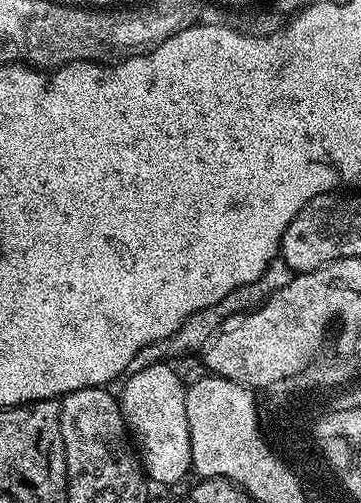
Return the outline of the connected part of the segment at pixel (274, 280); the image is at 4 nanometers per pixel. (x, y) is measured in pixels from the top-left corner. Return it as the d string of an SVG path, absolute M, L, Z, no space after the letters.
M275 260L270 266L265 267L263 276L259 276L259 280L243 284L239 288L235 288L231 292L227 292L227 296L223 296L223 300L219 300L219 304L211 304L207 308L203 308L199 312L195 312L187 318L177 331L169 338L161 338L158 342L152 342L150 346L146 346L143 351L143 358L146 363L165 362L173 360L169 358L177 358L180 354L189 354L200 351L201 347L209 341L209 337L221 327L221 322L227 320L233 314L246 314L249 310L256 310L257 307L263 305L269 297L271 297L279 288L287 288L287 284L293 279L294 273L289 269L286 262Z

